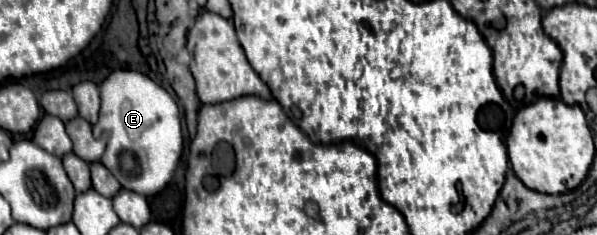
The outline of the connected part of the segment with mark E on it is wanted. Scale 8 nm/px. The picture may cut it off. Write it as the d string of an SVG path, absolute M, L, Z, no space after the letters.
M115 70L99 90L103 94L103 106L93 134L95 138L107 134L107 148L101 164L105 164L125 190L143 196L159 194L169 184L183 152L177 102L151 78L131 70Z

